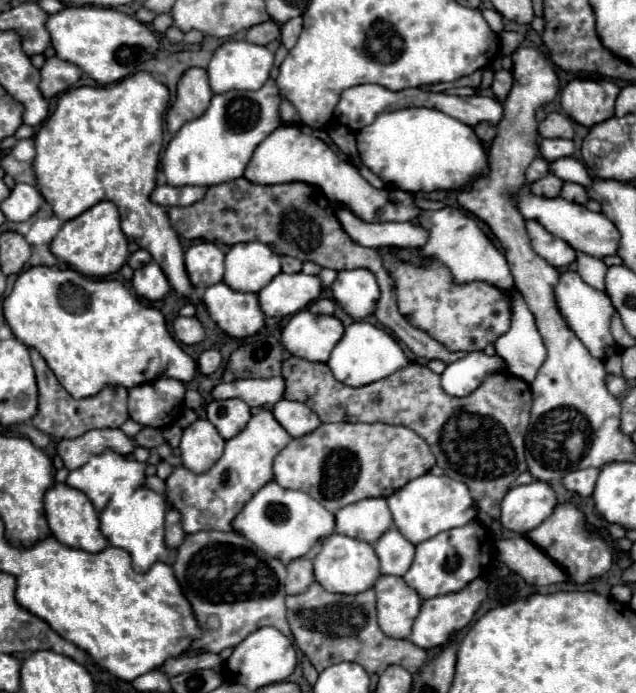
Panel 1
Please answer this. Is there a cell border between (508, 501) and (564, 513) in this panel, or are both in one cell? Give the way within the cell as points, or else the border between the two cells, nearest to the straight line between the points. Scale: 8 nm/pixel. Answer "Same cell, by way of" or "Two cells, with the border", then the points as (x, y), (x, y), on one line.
Two cells, with the border (526, 535), (549, 518), (560, 501)

